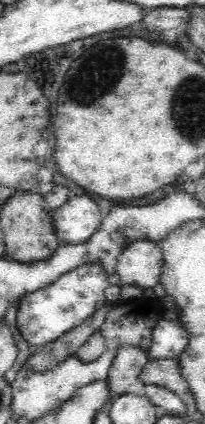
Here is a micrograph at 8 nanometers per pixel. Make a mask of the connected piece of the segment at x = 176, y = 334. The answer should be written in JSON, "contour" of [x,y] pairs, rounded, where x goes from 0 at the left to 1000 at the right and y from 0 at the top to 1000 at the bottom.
{"contour":[[[785,748],[741,781],[741,809],[722,821],[722,844],[859,849],[859,837],[878,837],[907,804],[907,788],[868,759]]]}

